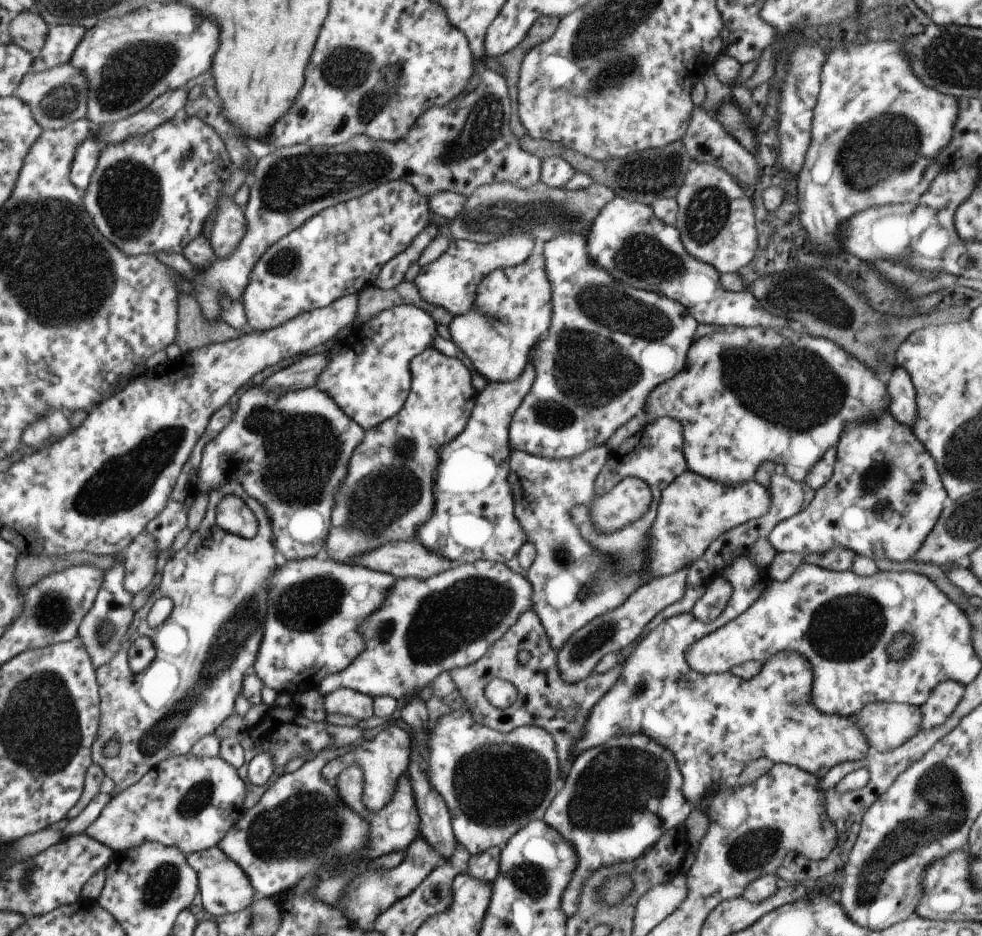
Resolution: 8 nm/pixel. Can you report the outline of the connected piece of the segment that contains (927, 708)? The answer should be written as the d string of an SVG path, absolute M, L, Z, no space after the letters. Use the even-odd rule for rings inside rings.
M943 681L934 686L927 700L919 707L921 711L921 729L930 729L947 720L960 702L964 685L957 681Z

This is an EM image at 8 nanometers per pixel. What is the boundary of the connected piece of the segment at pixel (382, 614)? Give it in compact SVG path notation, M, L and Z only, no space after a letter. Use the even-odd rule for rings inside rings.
M478 560L473 564L456 565L451 570L443 571L442 573L430 576L425 580L417 580L413 577L405 577L404 579L395 579L394 585L384 596L383 604L380 609L372 612L365 620L357 627L359 635L363 638L364 649L359 653L341 672L336 672L332 675L327 675L318 684L317 690L322 697L328 695L337 689L353 689L364 695L370 696L372 699L377 697L388 696L401 702L406 698L417 695L429 682L441 674L443 671L449 672L455 667L466 667L478 658L483 656L483 653L492 646L492 644L501 638L501 635L510 629L524 612L533 611L531 602L532 586L525 578L525 575L511 571L507 566L501 563L491 561Z

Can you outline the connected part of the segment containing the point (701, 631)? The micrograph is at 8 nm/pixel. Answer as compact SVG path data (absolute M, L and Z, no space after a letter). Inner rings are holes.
M746 556L734 557L733 561L730 561L729 565L726 565L722 569L721 577L725 577L732 588L731 596L729 597L726 607L721 611L721 614L715 618L715 620L709 622L701 622L697 620L691 612L681 613L678 615L673 615L665 618L665 620L660 621L660 623L652 630L649 631L641 640L640 643L630 652L630 655L626 658L626 661L622 665L620 670L620 675L616 683L592 706L591 712L586 720L586 725L582 729L580 736L576 739L576 744L574 745L574 750L572 751L572 758L576 757L577 753L588 749L589 747L601 746L605 744L612 736L628 735L633 733L641 733L648 736L651 740L654 740L657 744L663 746L669 750L669 752L674 756L676 760L676 767L680 770L682 776L682 789L681 792L685 797L685 800L690 804L691 808L699 809L702 813L701 808L704 806L704 801L708 791L712 787L721 787L722 785L728 785L728 778L731 777L732 780L735 778L748 762L757 760L758 758L765 757L769 759L772 763L785 763L788 765L796 766L810 775L813 775L817 779L820 779L830 768L844 762L855 762L865 758L867 754L871 752L871 748L865 735L862 735L860 728L856 725L856 718L853 715L830 715L817 710L814 707L812 700L810 699L810 690L812 687L812 668L810 667L809 661L799 652L793 652L790 650L781 650L781 652L776 652L767 658L767 660L762 663L762 666L753 680L745 680L735 676L733 673L727 671L726 673L709 673L701 674L692 671L686 660L684 659L685 649L694 643L697 639L704 637L706 634L717 630L720 626L728 623L730 620L737 618L749 605L758 599L758 596L764 591L766 584L771 581L768 577L767 568L765 570L759 570L757 566L749 562Z

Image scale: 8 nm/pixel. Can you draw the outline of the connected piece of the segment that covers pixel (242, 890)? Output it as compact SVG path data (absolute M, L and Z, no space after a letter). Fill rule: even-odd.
M209 847L185 857L189 866L196 872L202 908L212 917L236 913L248 908L257 897L245 873L217 847Z

